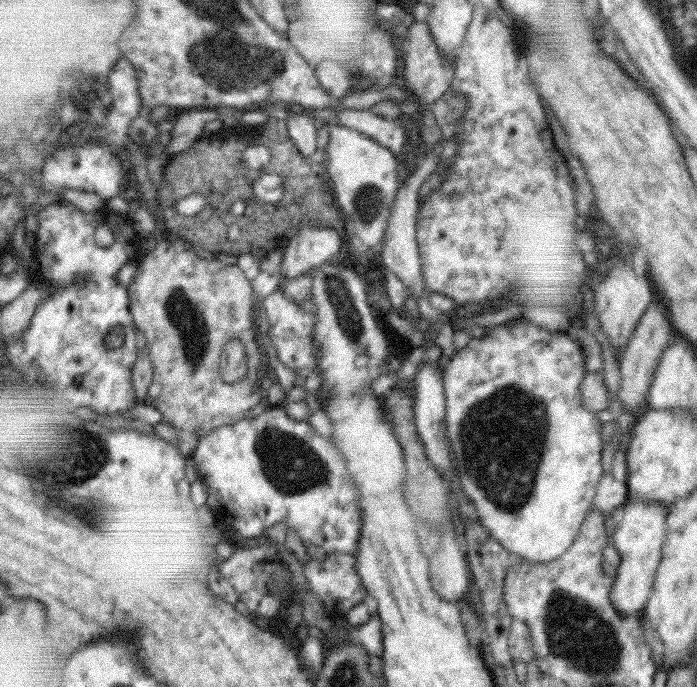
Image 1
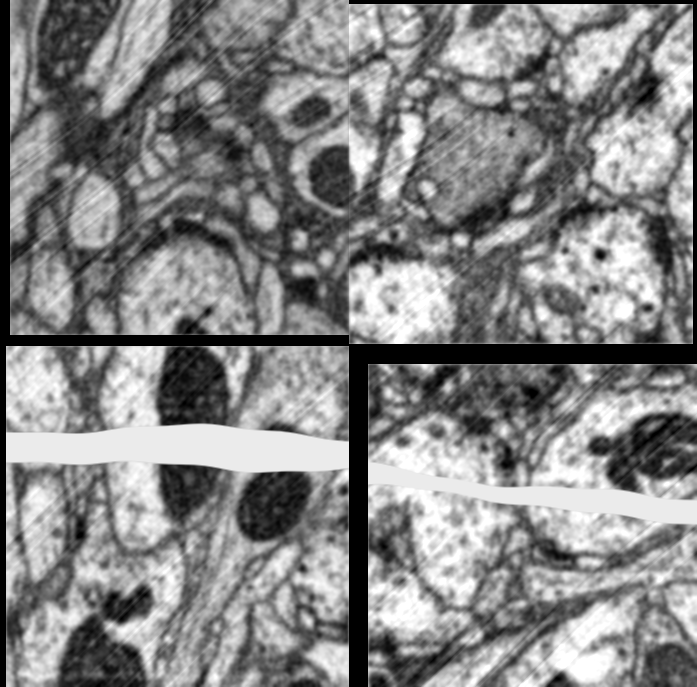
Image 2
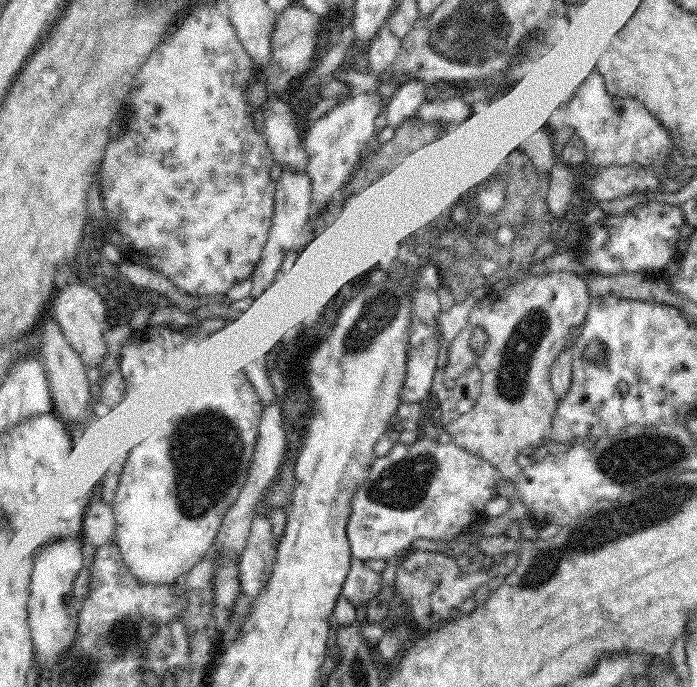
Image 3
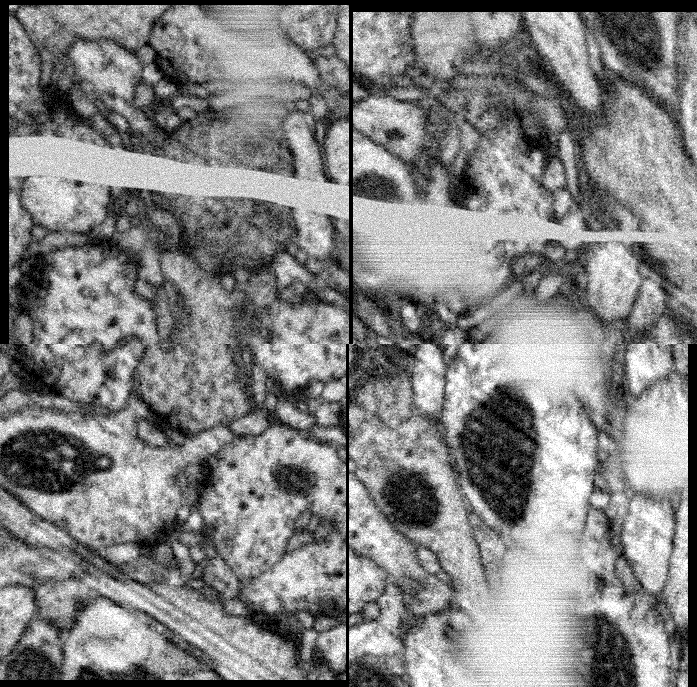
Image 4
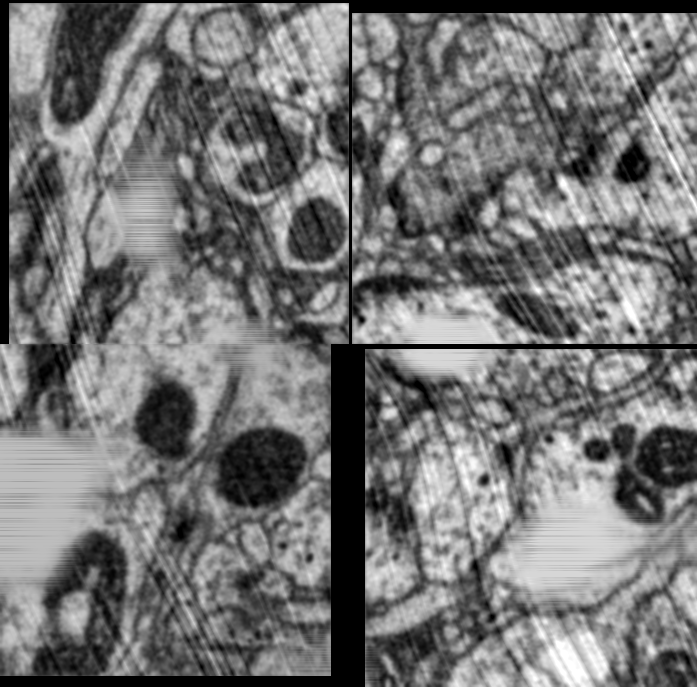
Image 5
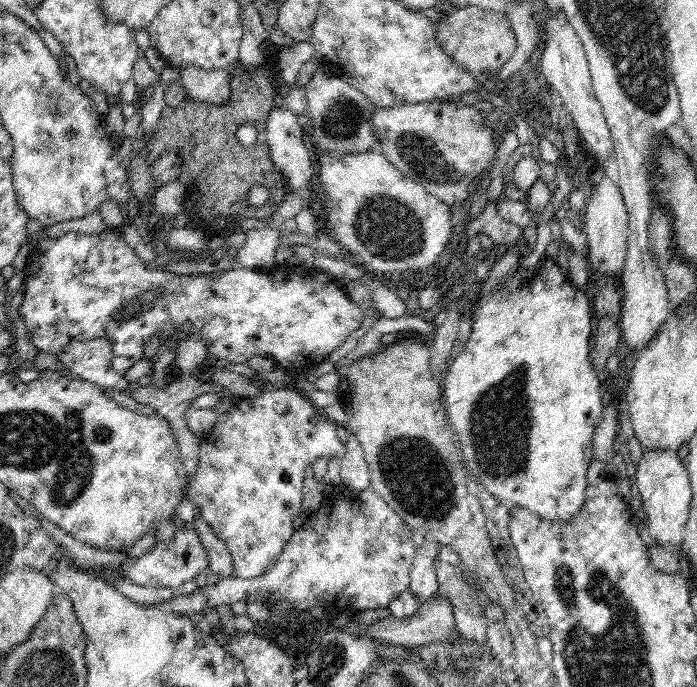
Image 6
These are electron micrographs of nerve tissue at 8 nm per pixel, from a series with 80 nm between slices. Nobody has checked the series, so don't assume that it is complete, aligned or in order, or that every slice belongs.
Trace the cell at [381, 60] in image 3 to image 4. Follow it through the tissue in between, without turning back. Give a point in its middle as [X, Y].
[334, 72]

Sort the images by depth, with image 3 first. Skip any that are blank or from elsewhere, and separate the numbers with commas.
3, 1, 4, 2, 6, 5

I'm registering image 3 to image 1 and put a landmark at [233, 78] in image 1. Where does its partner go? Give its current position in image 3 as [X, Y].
[471, 52]

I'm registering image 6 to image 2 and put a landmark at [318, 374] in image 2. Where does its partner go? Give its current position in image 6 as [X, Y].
[380, 393]

